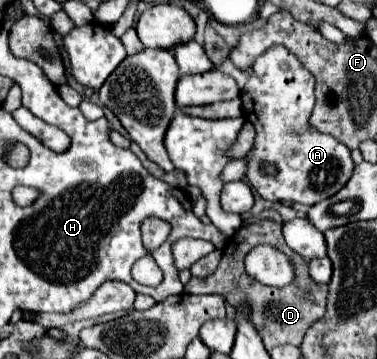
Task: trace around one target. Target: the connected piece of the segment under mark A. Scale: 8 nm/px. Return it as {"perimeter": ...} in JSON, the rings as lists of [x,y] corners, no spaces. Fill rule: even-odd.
{"perimeter":[[[274,46],[258,56],[248,82],[240,92],[240,100],[244,118],[256,126],[254,148],[244,156],[248,164],[246,178],[264,200],[312,206],[346,186],[354,170],[350,150],[342,142],[334,140],[334,136],[320,134],[308,126],[316,100],[314,76],[288,48]],[[262,162],[276,164],[278,174],[262,176]]]}

